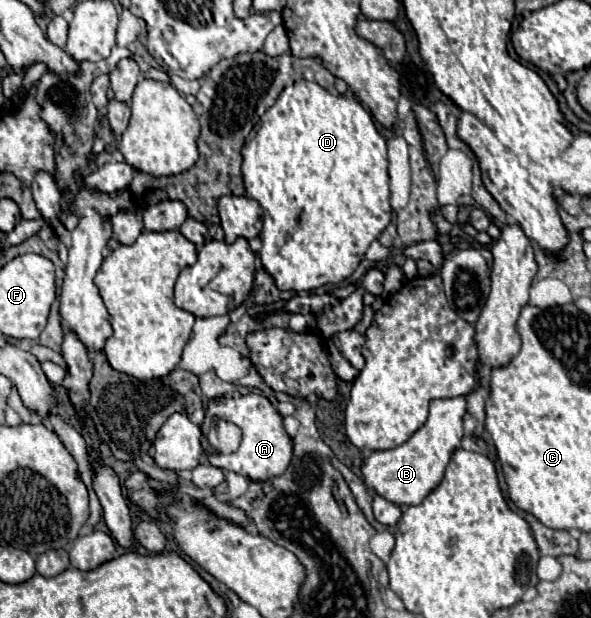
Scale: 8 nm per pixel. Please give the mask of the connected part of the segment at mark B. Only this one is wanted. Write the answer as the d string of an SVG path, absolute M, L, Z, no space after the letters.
M434 399L430 403L428 421L402 445L384 451L372 451L362 463L364 483L372 493L388 497L396 505L420 505L444 477L444 469L464 437L462 417L466 413L466 399Z

